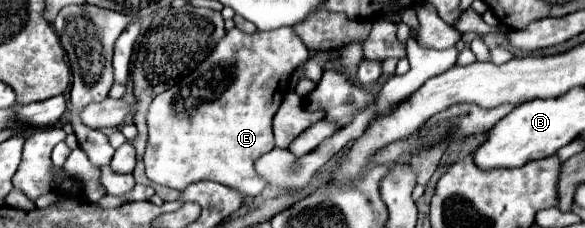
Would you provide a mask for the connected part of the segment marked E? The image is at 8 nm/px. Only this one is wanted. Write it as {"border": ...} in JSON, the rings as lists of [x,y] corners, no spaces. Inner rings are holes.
{"border":[[[238,28],[226,30],[212,54],[190,76],[182,78],[182,82],[152,100],[146,114],[150,134],[144,152],[146,176],[156,184],[176,190],[184,190],[192,182],[214,180],[252,198],[262,194],[268,182],[258,176],[254,164],[262,154],[274,148],[272,116],[276,114],[284,94],[288,92],[290,74],[308,58],[310,52],[292,28],[254,34],[244,34]]]}

